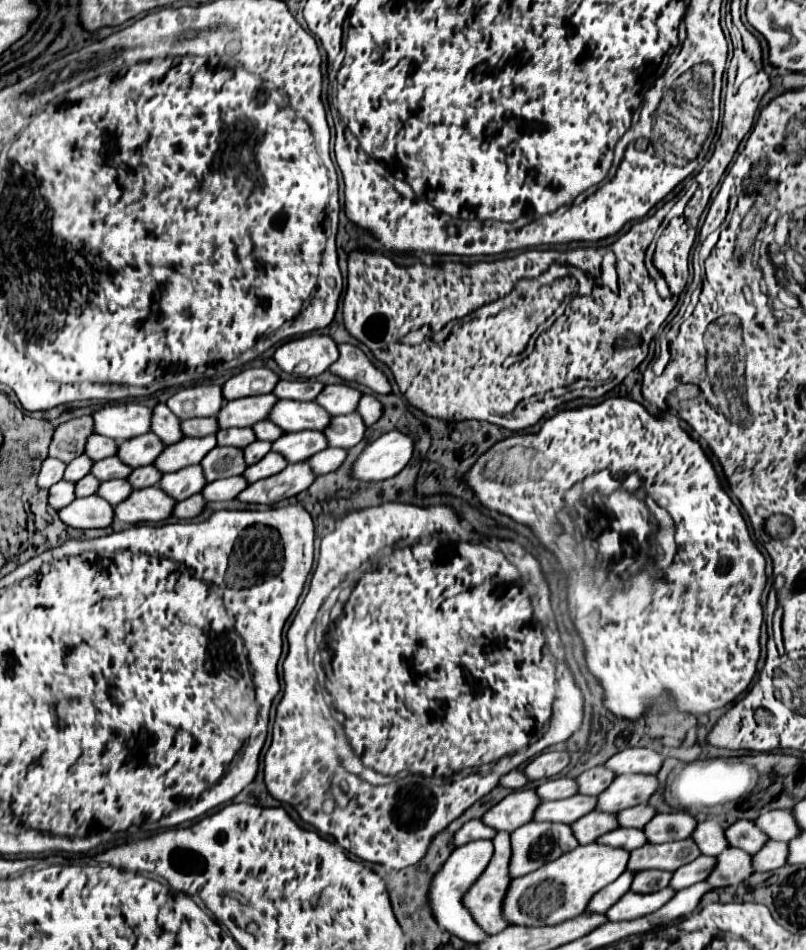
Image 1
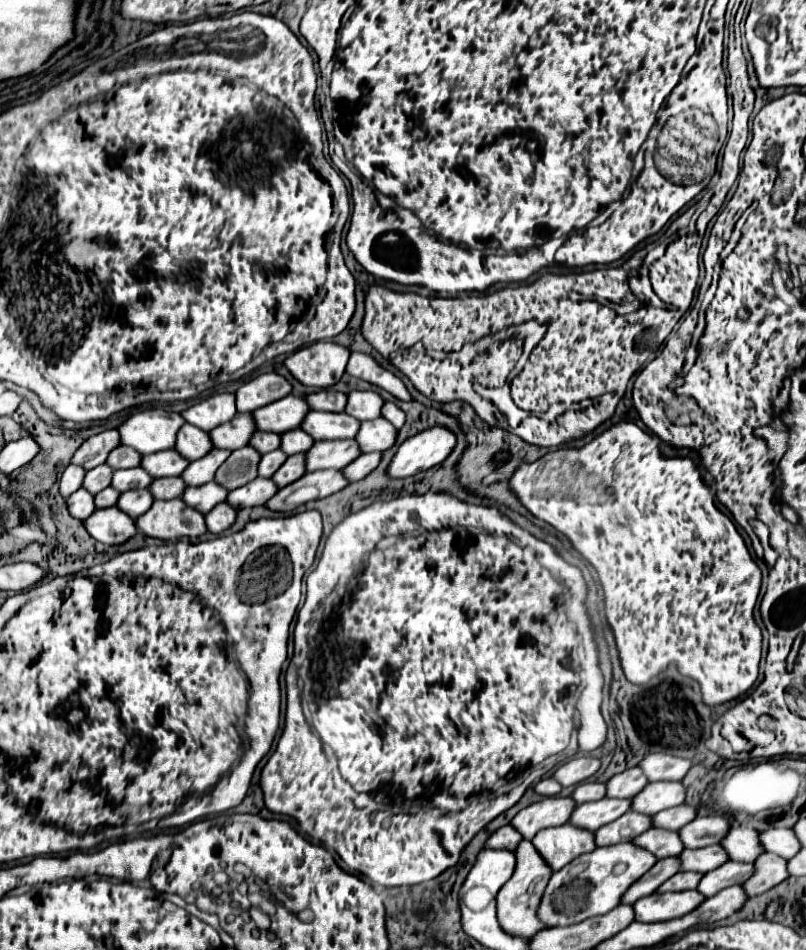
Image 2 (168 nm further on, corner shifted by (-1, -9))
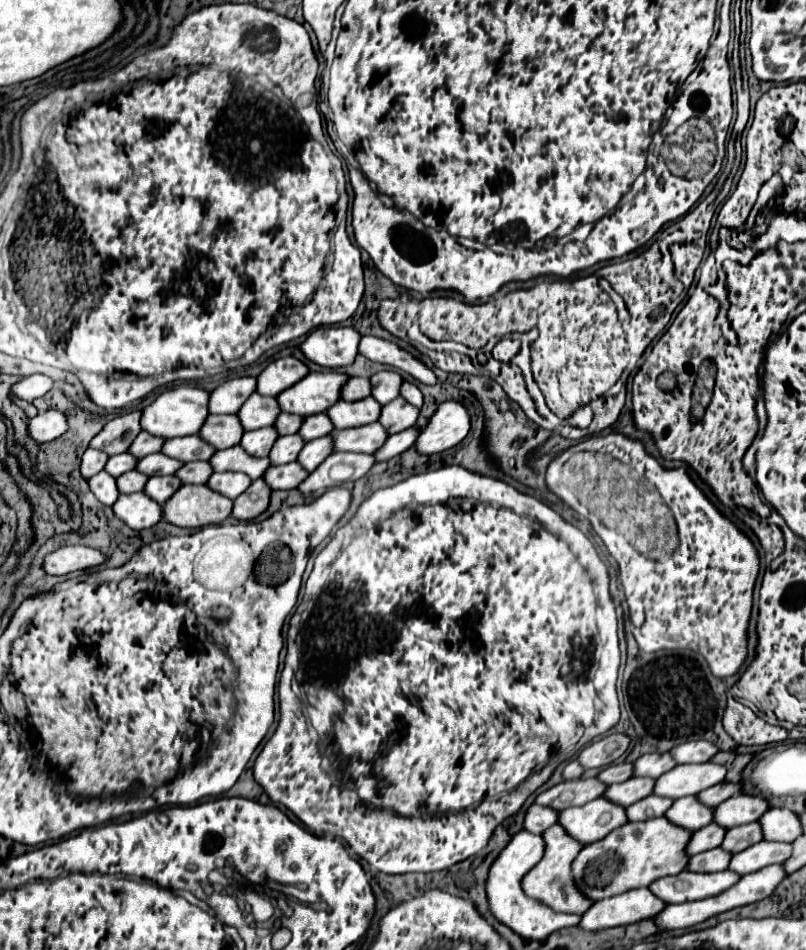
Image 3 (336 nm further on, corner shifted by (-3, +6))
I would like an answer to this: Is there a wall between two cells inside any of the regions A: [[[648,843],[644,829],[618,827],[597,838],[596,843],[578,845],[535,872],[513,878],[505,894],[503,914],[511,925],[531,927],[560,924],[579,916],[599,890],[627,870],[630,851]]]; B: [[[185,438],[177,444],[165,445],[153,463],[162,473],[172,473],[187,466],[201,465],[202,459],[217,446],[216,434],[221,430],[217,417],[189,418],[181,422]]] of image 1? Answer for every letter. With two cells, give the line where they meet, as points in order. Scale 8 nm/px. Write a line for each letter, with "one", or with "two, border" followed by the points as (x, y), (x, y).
A: two, border (596, 843), (604, 843), (629, 851)
B: two, border (215, 435), (200, 436), (185, 437)

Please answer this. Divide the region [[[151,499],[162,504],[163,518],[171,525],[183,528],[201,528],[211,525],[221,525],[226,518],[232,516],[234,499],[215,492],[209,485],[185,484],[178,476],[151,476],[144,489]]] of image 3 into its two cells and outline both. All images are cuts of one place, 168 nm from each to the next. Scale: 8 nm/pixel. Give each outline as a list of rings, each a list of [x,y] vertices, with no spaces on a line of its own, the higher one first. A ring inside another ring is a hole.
[[[151,476],[147,481],[144,492],[159,504],[165,504],[175,495],[175,492],[179,491],[179,488],[182,488],[183,484],[178,476]]]
[[[183,484],[178,492],[167,503],[162,504],[163,518],[171,525],[183,528],[201,528],[211,525],[221,525],[226,518],[232,516],[234,499],[223,496],[223,493],[215,492],[205,484]]]

